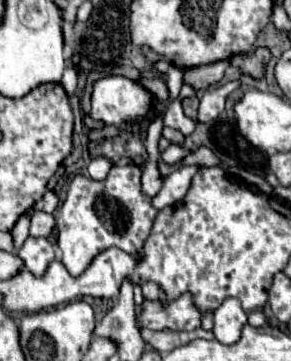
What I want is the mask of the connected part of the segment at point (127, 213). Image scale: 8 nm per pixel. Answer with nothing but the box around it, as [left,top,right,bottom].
[56,164,156,276]

